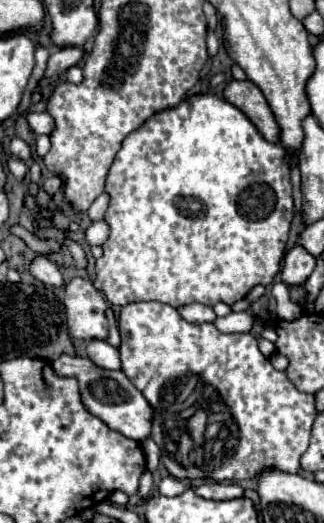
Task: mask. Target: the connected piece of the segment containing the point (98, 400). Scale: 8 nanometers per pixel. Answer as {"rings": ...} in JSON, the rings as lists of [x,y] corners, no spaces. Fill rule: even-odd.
{"rings":[[[60,356],[56,370],[60,376],[72,376],[78,380],[80,398],[82,398],[84,408],[90,414],[94,414],[96,418],[100,418],[108,428],[112,428],[136,442],[142,442],[150,436],[152,408],[148,406],[148,402],[140,394],[140,390],[126,378],[124,372],[104,370],[104,368],[96,366],[90,358],[80,358],[80,356]]]}

